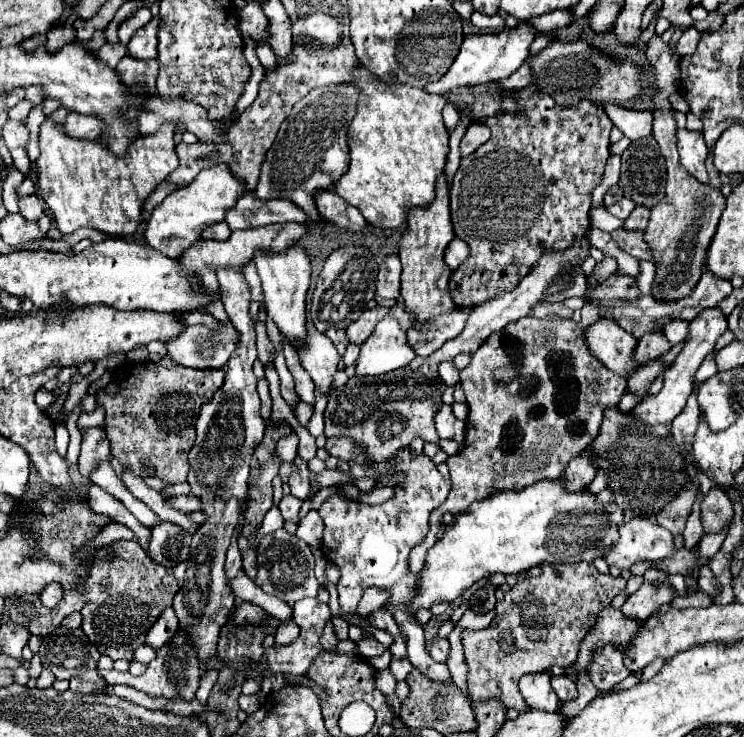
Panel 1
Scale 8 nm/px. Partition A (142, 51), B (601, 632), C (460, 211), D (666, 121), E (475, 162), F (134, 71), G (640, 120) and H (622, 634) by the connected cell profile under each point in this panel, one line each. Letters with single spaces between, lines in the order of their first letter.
A
B H
C E
D
F
G

